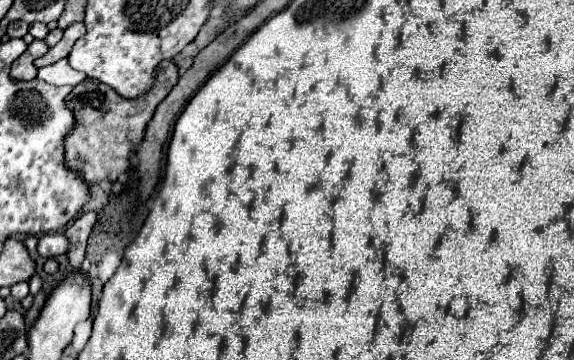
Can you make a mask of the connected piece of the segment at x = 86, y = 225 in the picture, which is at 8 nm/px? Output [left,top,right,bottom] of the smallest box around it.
[64,213,96,271]

